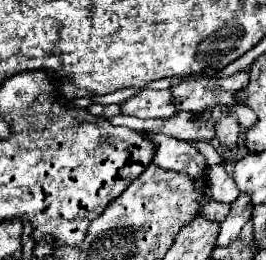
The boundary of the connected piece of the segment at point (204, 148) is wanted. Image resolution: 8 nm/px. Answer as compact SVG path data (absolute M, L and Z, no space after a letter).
M191 141L189 142L192 146L197 148L201 154L204 155L208 165L222 164L227 160L226 155L218 153L217 149L214 148L207 141Z

